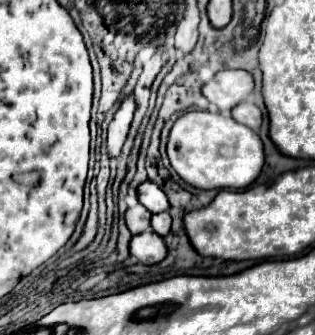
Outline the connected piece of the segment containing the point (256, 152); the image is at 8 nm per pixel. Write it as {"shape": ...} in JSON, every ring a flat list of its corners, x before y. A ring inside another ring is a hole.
{"shape":[[186,112,182,114,168,138,166,146,170,166,178,172,178,176,202,190,222,190,222,188,246,188,250,186,264,164,264,148,260,136,234,122,230,116,222,116,218,112]]}

